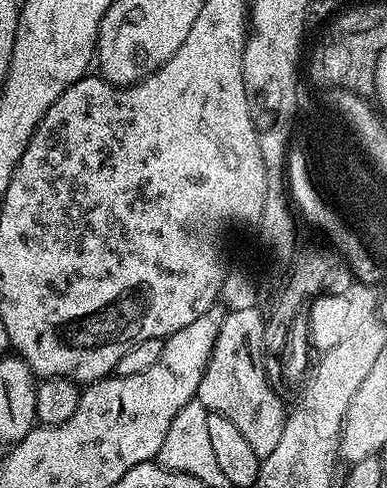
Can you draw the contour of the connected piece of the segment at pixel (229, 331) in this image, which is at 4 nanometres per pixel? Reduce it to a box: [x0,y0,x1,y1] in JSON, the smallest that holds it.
[196,307,286,459]

